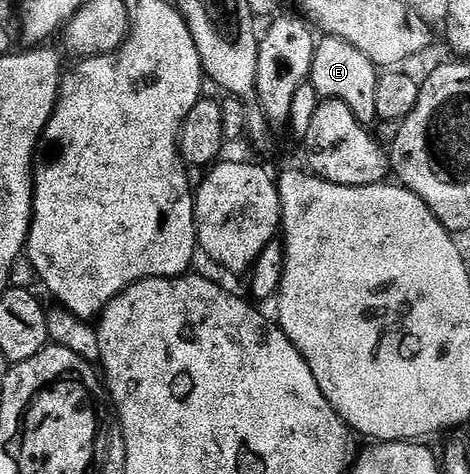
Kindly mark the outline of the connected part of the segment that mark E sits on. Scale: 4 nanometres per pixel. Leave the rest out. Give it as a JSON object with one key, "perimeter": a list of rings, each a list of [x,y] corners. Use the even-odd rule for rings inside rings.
{"perimeter":[[[325,36],[317,43],[317,51],[311,64],[309,82],[315,88],[315,92],[322,98],[334,98],[347,108],[363,125],[372,127],[378,121],[375,112],[375,84],[379,70],[372,60],[363,56],[359,48],[355,48],[347,40]],[[374,122],[374,123],[373,123]]]}

